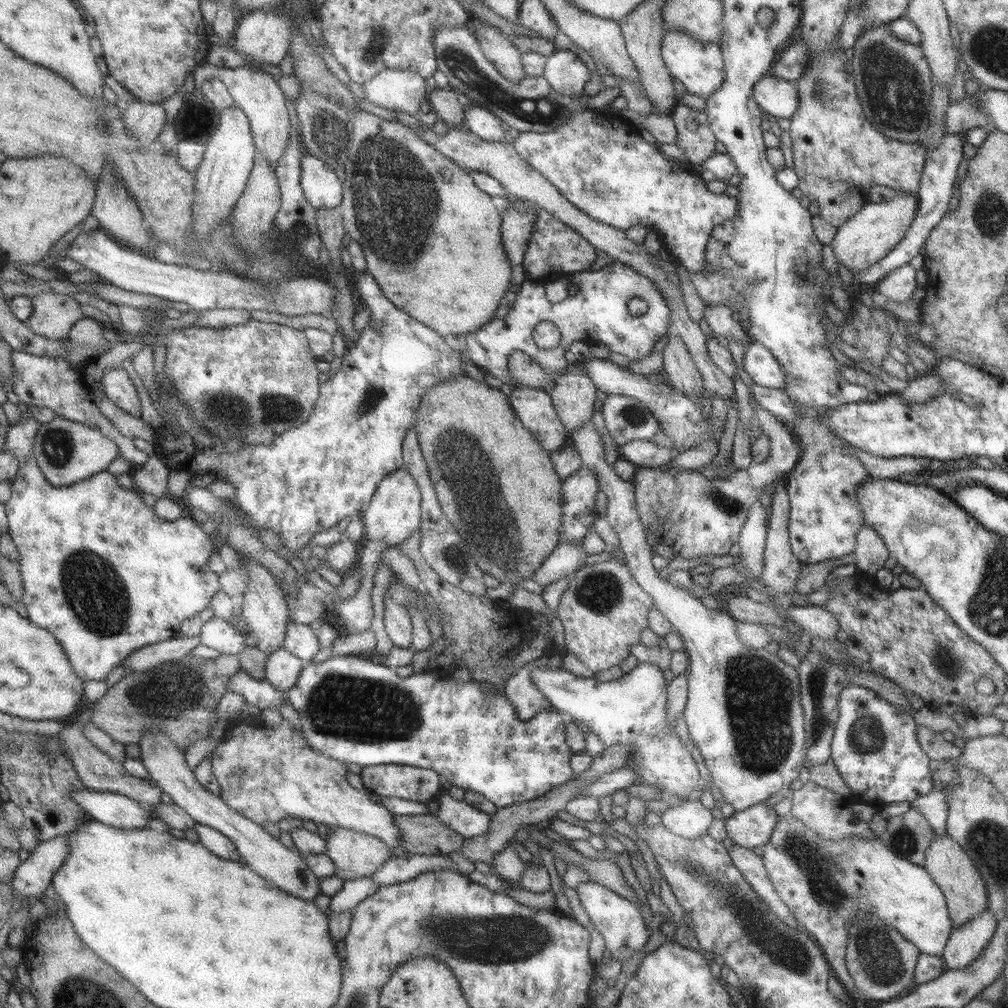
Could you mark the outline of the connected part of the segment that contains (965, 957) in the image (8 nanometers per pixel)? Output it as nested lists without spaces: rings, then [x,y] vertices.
[[[986,907],[973,920],[953,929],[940,956],[947,969],[957,970],[969,966],[989,942],[997,921],[998,918]]]

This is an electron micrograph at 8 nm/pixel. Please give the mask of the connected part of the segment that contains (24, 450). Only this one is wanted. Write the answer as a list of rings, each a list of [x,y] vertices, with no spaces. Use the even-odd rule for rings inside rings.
[[[23,417],[14,425],[12,424],[6,440],[7,450],[13,453],[20,462],[18,475],[12,480],[11,484],[12,497],[6,502],[6,507],[10,520],[9,533],[22,554],[20,566],[22,567],[25,589],[23,603],[28,611],[28,619],[33,624],[48,630],[49,634],[52,634],[60,643],[77,678],[103,681],[107,672],[115,666],[120,666],[120,662],[132,650],[176,636],[185,619],[191,618],[194,614],[210,606],[212,596],[220,589],[218,575],[208,567],[209,555],[214,551],[213,546],[209,541],[209,535],[203,532],[199,523],[191,516],[184,515],[169,522],[160,520],[155,516],[152,507],[143,503],[143,494],[139,494],[131,488],[121,488],[117,484],[115,476],[106,470],[87,478],[87,480],[77,481],[74,485],[64,486],[63,488],[53,486],[44,477],[34,453],[39,428],[41,428],[41,423],[35,417]]]

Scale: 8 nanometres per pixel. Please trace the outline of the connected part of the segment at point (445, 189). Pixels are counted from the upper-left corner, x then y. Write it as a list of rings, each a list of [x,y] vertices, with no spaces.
[[[365,111],[348,114],[352,129],[348,147],[346,148],[346,161],[344,162],[345,178],[342,182],[342,197],[338,210],[342,218],[345,233],[350,240],[355,241],[366,262],[366,270],[379,286],[383,296],[397,308],[404,310],[410,317],[422,322],[425,326],[437,331],[442,337],[445,334],[465,334],[473,332],[478,326],[483,326],[493,318],[494,310],[506,292],[511,290],[511,265],[507,261],[505,249],[501,245],[502,214],[491,201],[491,196],[481,191],[473,184],[473,180],[466,171],[459,168],[453,161],[441,156],[432,146],[429,146],[415,131],[404,126],[397,120],[387,121]]]

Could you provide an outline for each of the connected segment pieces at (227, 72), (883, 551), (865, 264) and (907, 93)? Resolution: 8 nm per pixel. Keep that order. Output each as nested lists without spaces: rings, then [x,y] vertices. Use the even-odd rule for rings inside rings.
[[[208,62],[196,66],[192,77],[195,78],[195,84],[208,78],[218,78],[226,86],[236,107],[246,114],[256,154],[262,154],[268,165],[274,169],[287,150],[291,130],[286,100],[276,80],[263,70],[257,72],[242,66],[233,69],[215,68],[215,65],[211,66]]]
[[[863,525],[856,536],[853,554],[856,556],[857,573],[873,574],[883,568],[885,560],[889,558],[889,551],[881,537],[869,525]]]
[[[895,190],[898,195],[890,201],[881,203],[866,202],[855,215],[841,227],[836,228],[830,244],[837,263],[851,273],[863,273],[871,265],[885,257],[905,236],[911,226],[913,215],[917,212],[918,195],[916,191]]]
[[[890,23],[867,27],[853,43],[852,75],[856,95],[860,100],[865,118],[877,132],[899,142],[917,143],[929,124],[929,103],[932,97],[933,78],[922,53],[922,48],[897,38],[891,31]]]

